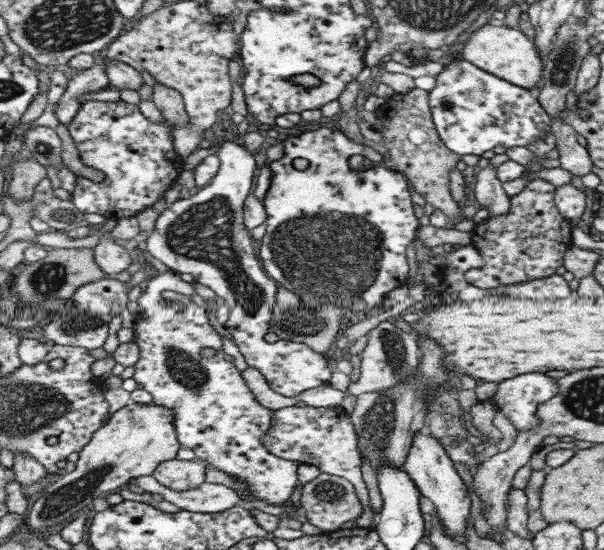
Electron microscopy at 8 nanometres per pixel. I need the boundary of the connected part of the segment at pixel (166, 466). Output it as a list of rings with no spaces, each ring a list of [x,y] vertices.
[[[172,459],[160,463],[150,475],[164,488],[184,492],[204,482],[205,468],[196,459]]]

